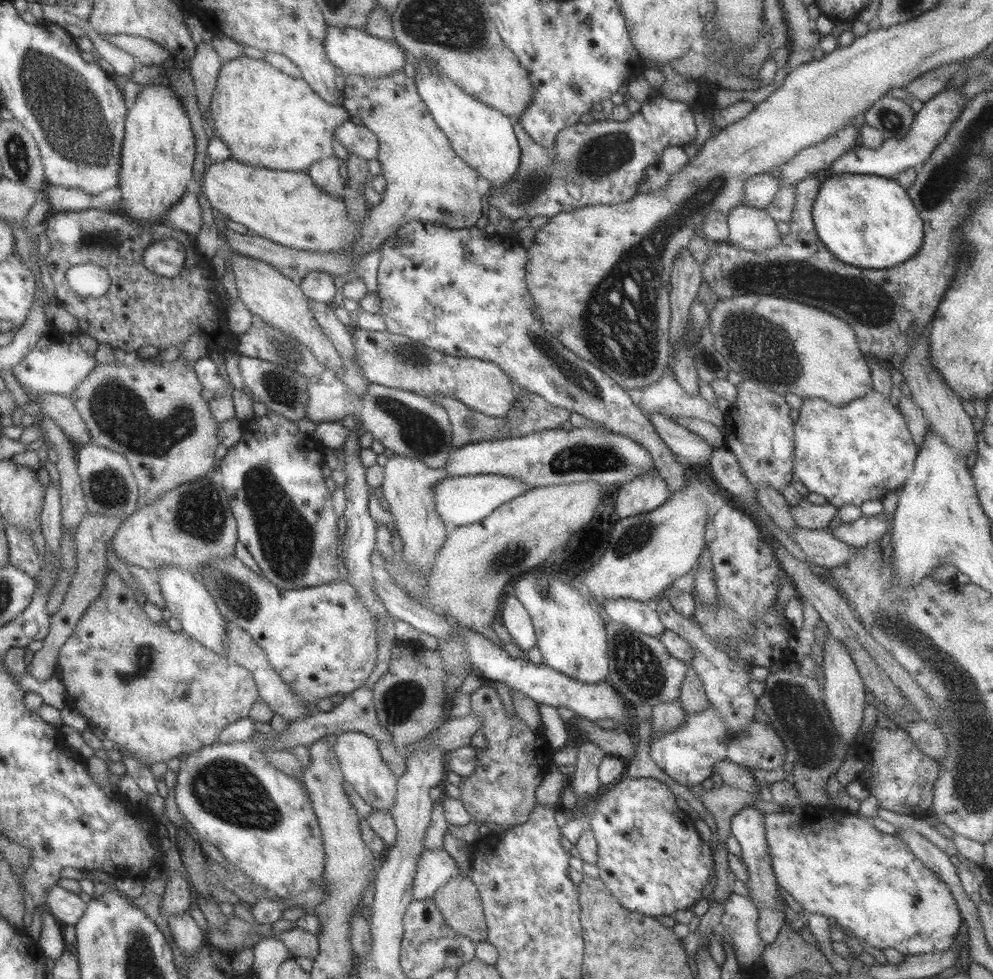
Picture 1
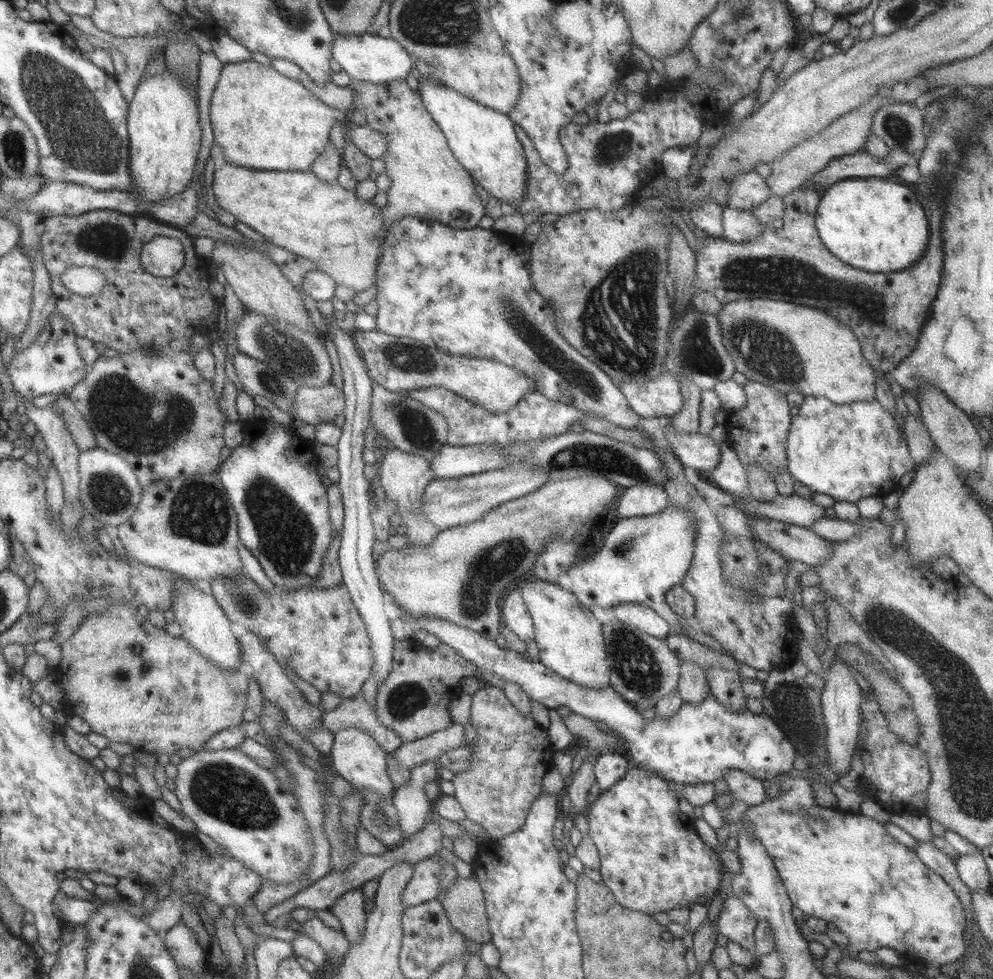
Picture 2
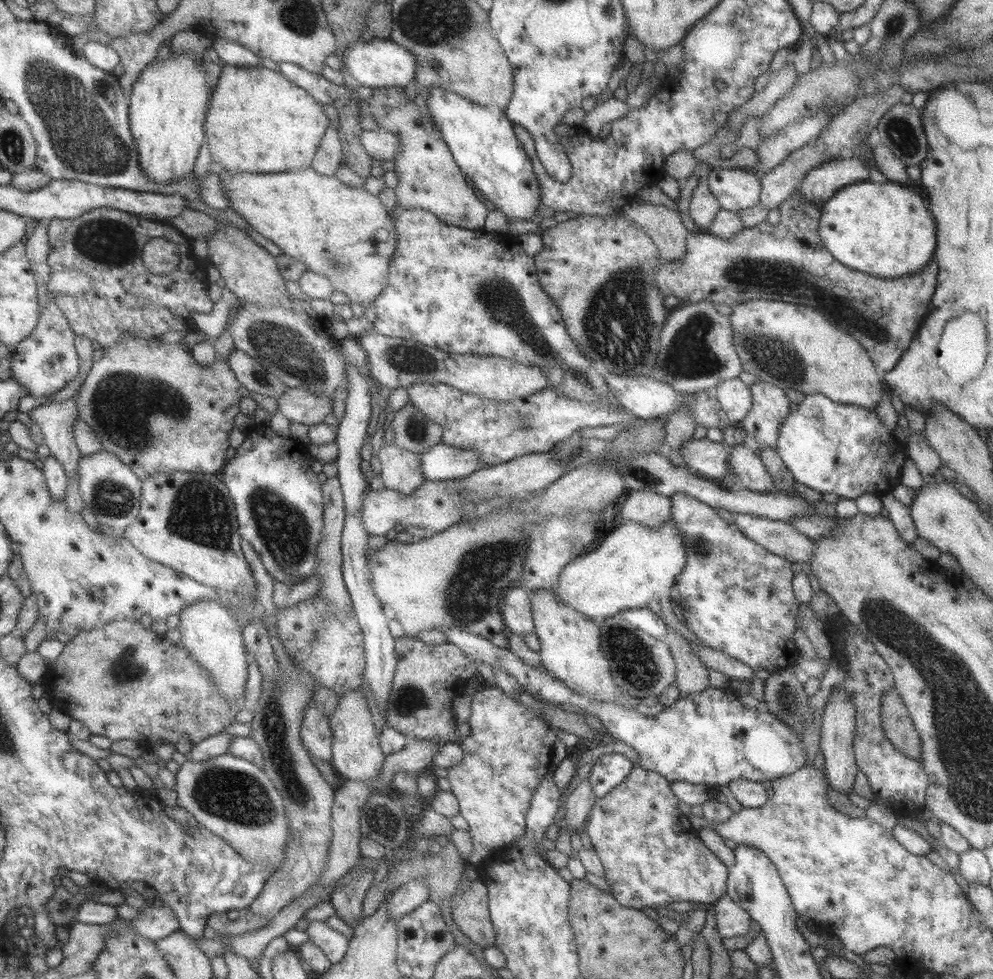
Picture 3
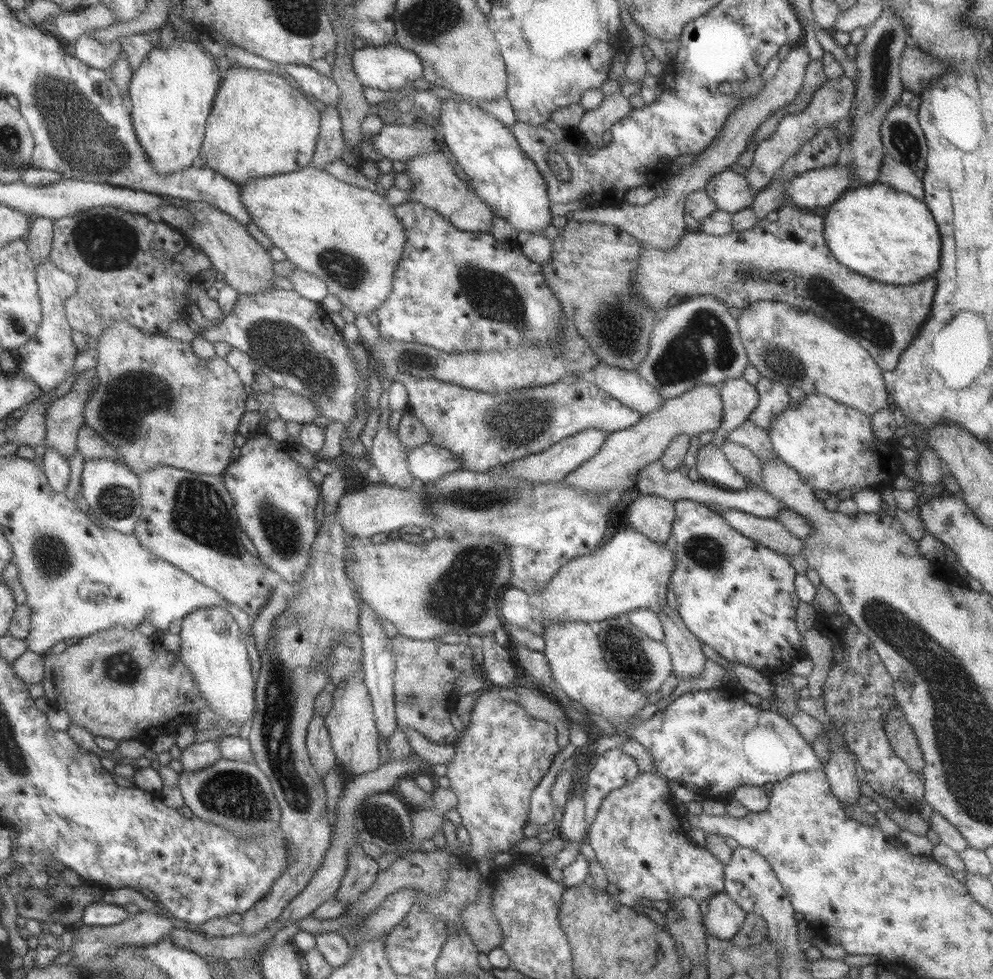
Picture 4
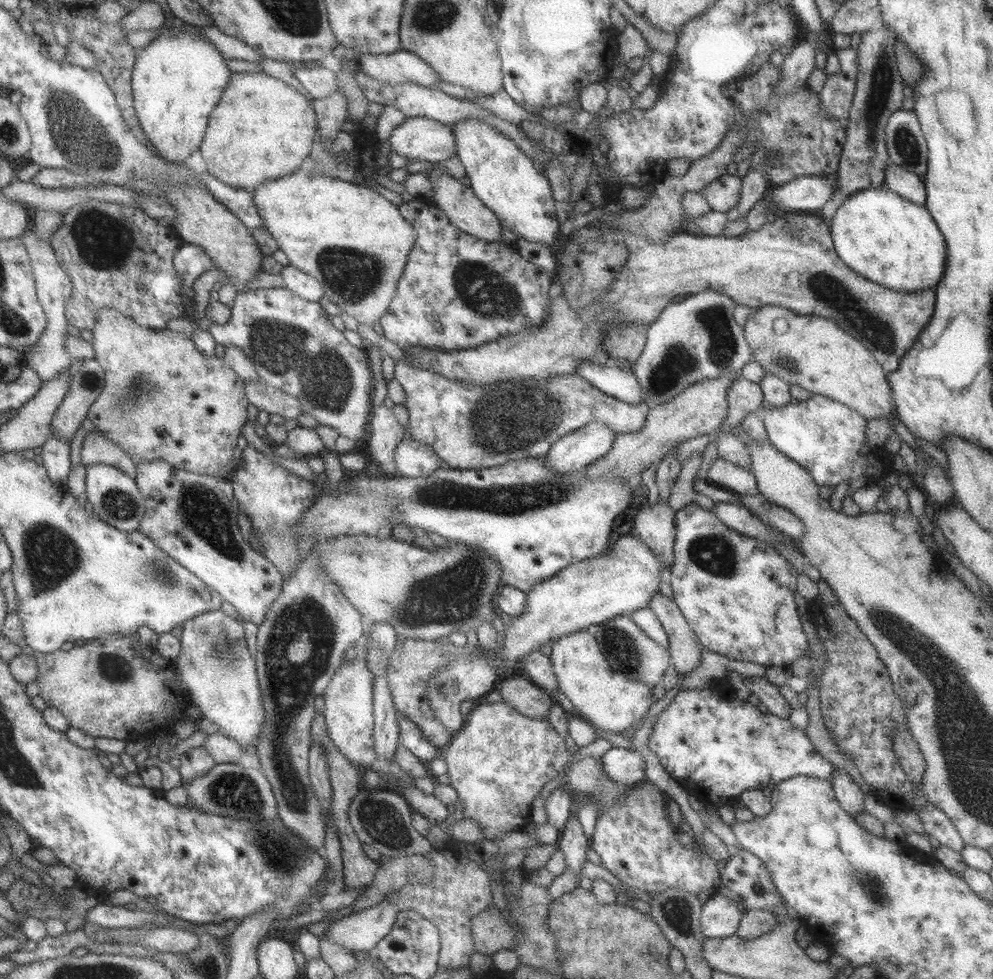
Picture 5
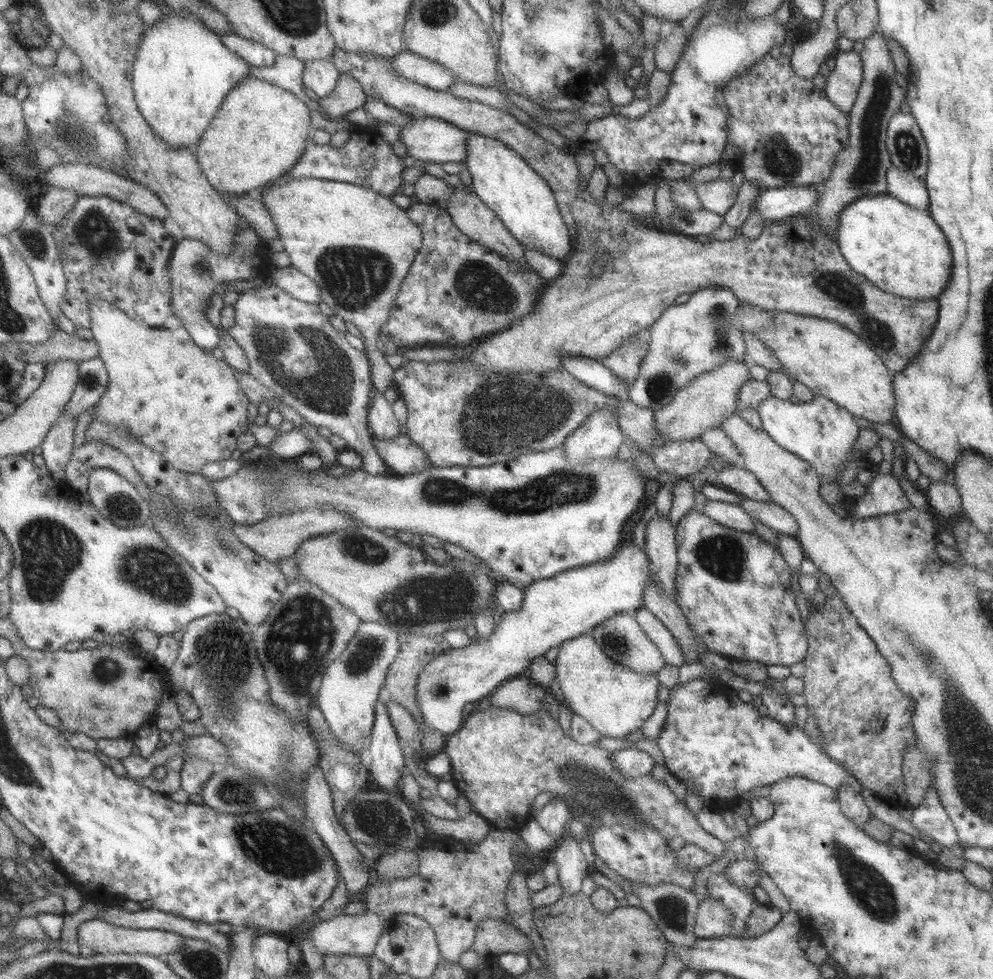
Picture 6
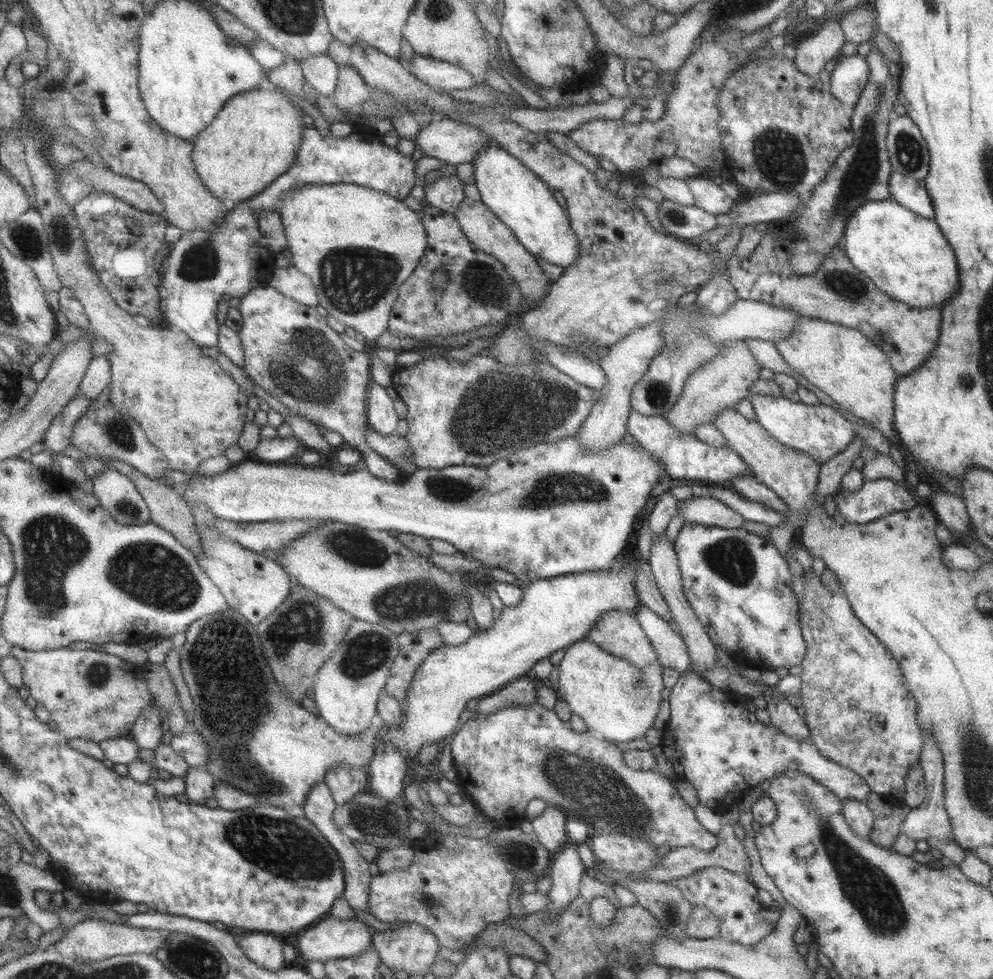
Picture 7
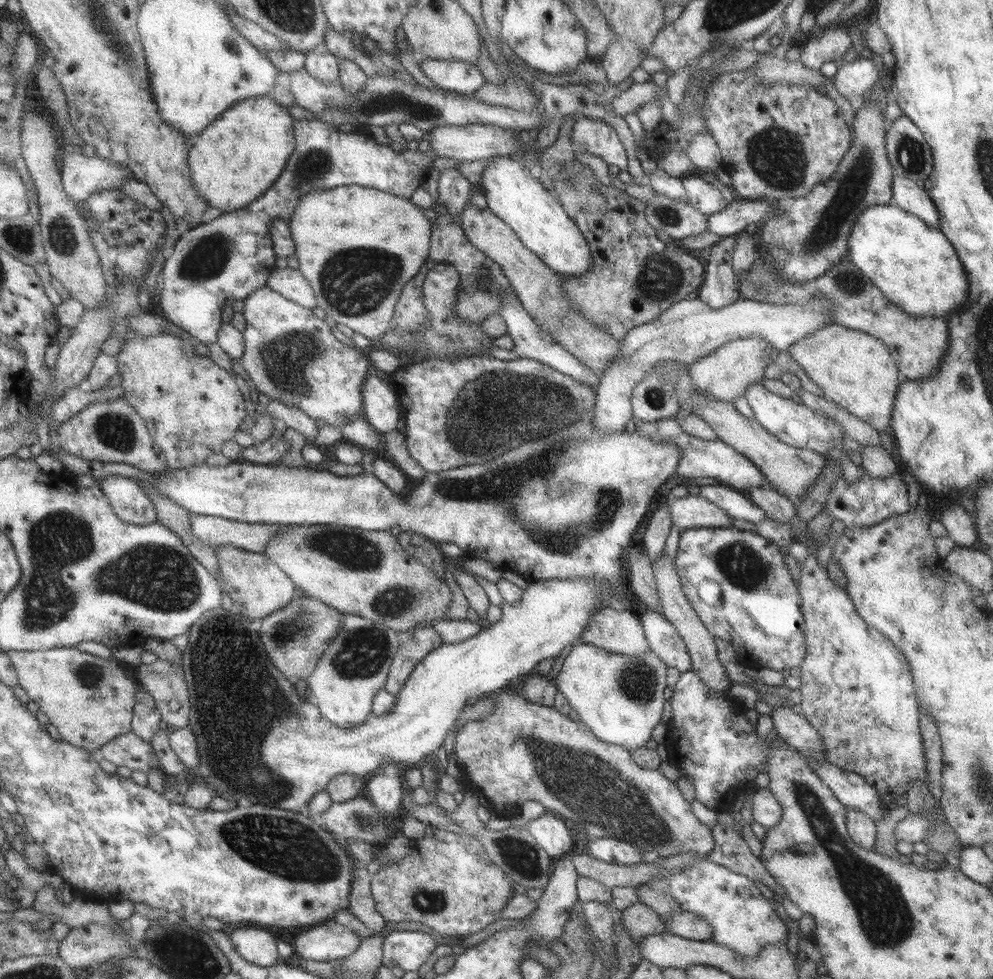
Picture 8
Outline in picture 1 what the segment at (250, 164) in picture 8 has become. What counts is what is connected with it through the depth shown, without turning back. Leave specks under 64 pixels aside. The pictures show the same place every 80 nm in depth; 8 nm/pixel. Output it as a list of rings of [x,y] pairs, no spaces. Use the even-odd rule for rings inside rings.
[[[245,55],[222,63],[212,93],[209,108],[217,137],[228,146],[233,159],[263,168],[297,172],[322,158],[334,156],[331,145],[334,128],[350,117],[342,106],[333,106],[321,100],[302,78],[293,78],[263,59]]]

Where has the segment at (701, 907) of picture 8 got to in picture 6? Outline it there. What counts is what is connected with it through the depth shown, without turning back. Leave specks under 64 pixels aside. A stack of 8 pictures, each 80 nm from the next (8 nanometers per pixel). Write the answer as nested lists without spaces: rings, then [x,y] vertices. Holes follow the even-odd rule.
[[[724,870],[719,873],[708,873],[703,882],[703,887],[707,888],[708,895],[705,899],[720,900],[721,904],[726,906],[733,919],[732,929],[729,935],[732,937],[751,937],[746,934],[745,919],[749,916],[757,900],[753,894],[745,894],[740,888],[737,888],[732,880],[729,880]]]

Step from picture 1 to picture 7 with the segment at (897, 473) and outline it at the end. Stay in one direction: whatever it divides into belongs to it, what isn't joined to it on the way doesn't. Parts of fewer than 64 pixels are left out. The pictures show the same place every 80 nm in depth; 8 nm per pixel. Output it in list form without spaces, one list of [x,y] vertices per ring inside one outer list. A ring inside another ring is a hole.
[[[752,394],[749,398],[756,421],[775,439],[787,448],[808,454],[821,465],[839,454],[853,439],[856,430],[835,408],[823,403],[808,405],[792,402],[787,396],[775,397]]]

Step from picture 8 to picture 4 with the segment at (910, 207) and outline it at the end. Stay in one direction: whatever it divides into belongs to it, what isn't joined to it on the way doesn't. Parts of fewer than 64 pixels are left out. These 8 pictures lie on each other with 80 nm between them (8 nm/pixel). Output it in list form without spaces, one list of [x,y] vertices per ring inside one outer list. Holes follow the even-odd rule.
[[[883,153],[878,172],[881,184],[889,185],[891,188],[906,192],[913,198],[923,201],[922,180],[915,176],[913,170],[902,162],[897,162],[890,154]]]

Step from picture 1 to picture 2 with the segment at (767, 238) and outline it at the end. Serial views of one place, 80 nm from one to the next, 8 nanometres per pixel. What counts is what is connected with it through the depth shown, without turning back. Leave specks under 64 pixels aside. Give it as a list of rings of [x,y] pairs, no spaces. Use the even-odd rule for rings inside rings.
[[[723,207],[721,236],[731,243],[747,243],[763,233],[760,224],[751,211],[735,207]]]

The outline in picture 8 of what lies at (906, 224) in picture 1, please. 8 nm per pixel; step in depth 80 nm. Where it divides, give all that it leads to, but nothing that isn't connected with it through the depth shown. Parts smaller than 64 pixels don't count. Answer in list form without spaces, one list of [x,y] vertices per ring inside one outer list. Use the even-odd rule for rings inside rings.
[[[890,203],[868,206],[857,217],[847,242],[847,258],[875,286],[891,304],[915,316],[946,318],[949,313],[961,310],[967,300],[969,284],[963,265],[955,250],[938,228],[927,226],[917,216]]]

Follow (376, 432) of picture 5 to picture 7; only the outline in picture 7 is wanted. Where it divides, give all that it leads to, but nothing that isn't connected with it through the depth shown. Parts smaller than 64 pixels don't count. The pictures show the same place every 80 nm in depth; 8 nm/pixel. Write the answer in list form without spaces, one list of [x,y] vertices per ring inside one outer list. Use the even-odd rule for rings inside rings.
[[[370,382],[366,398],[366,421],[375,432],[383,435],[393,434],[397,426],[397,415],[385,388]]]

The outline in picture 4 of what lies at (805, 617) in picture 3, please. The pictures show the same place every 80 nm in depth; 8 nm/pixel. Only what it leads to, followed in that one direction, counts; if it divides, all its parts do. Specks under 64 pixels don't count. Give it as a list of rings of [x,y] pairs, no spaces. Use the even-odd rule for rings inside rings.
[[[809,628],[804,632],[803,641],[806,655],[814,664],[810,675],[807,677],[808,684],[806,687],[810,692],[811,698],[817,698],[819,694],[822,694],[821,686],[824,685],[830,666],[832,665],[831,641],[814,628]]]

